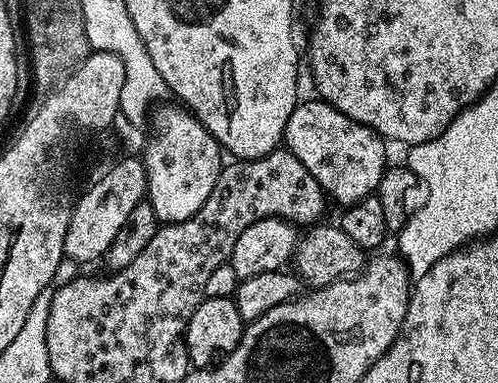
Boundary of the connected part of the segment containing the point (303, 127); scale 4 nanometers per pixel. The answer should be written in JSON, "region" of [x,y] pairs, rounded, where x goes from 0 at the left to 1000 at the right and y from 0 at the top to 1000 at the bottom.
{"region":[[[645,261],[600,264],[574,326],[572,389],[584,392],[618,439],[635,475],[651,491],[657,520],[681,527],[681,540],[713,538],[757,499],[767,454],[779,441],[775,381],[767,352],[747,334],[691,303],[673,277]]]}

